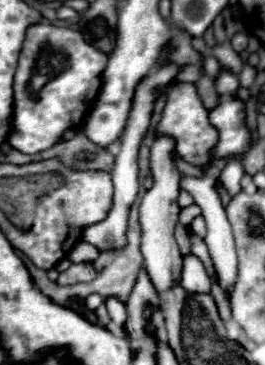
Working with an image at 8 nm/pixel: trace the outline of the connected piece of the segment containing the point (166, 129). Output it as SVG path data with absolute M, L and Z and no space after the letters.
M177 83L177 85L167 85L161 89L161 93L167 93L167 105L163 109L161 121L157 125L157 135L171 135L177 139L177 147L175 153L177 157L193 163L193 165L203 165L207 167L207 177L217 179L223 171L223 167L227 165L227 159L213 159L209 157L209 151L217 145L217 129L209 123L207 119L207 109L203 107L195 85L193 83Z

